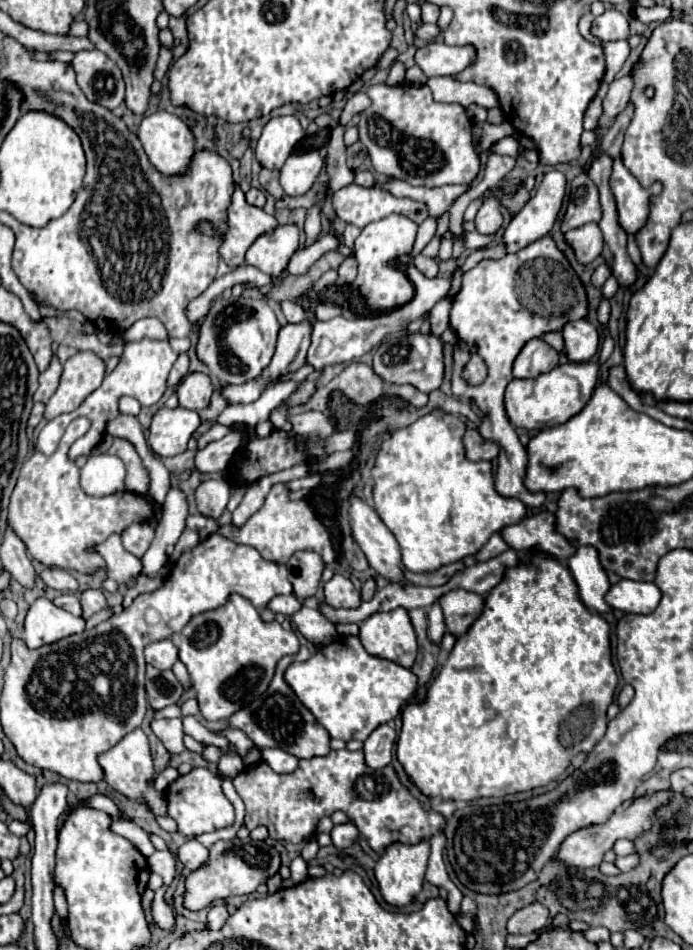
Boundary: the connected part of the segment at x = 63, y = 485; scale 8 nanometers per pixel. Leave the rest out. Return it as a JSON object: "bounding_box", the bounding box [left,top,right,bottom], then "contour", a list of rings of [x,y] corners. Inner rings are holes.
{"bounding_box":[8,417,154,575],"contour":[[[76,417],[56,453],[34,453],[20,469],[18,483],[10,499],[8,525],[24,541],[28,553],[46,567],[74,569],[84,575],[92,575],[98,569],[106,569],[106,561],[98,553],[86,553],[88,547],[106,541],[112,533],[122,535],[132,523],[144,523],[154,515],[154,505],[146,495],[134,491],[120,491],[106,497],[86,495],[80,487],[80,469],[68,459],[70,445],[90,429],[86,417]]]}

